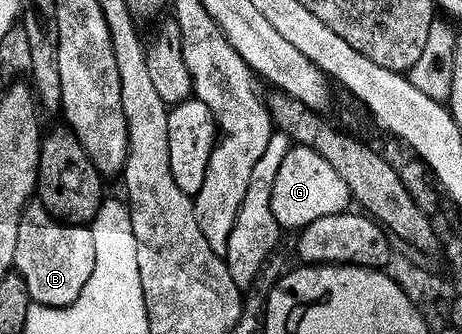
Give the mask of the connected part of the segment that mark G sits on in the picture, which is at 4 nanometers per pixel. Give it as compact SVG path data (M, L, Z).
M291 145L288 156L284 156L280 164L280 172L276 172L276 184L272 184L272 216L276 216L283 231L298 232L320 216L341 214L351 202L348 184L339 182L336 168L332 168L320 152L307 146Z

